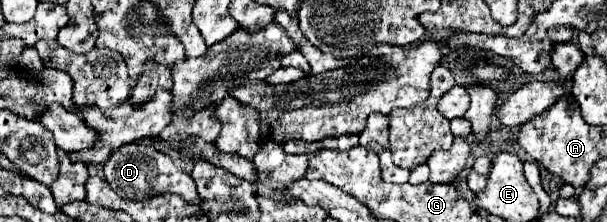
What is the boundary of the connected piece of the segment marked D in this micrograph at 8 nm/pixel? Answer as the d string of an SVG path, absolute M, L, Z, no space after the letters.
M132 142L112 152L108 162L104 164L104 178L118 196L128 200L148 200L152 196L174 192L174 194L186 196L188 203L202 206L192 176L182 172L168 154L158 152L154 146L148 146L148 144Z

